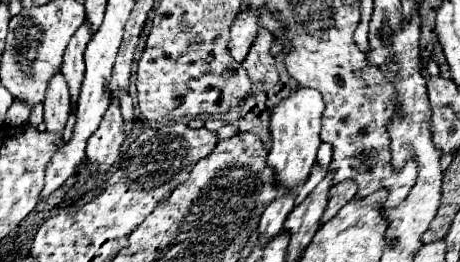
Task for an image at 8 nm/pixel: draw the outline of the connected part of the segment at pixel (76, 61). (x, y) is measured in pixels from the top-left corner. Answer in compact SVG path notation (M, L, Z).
M89 20L83 22L83 26L79 26L79 30L71 36L71 42L65 50L63 56L63 76L67 80L69 92L71 92L71 104L77 104L77 96L79 96L79 88L81 88L81 80L83 80L83 50L87 46L87 42L91 40L91 24Z

